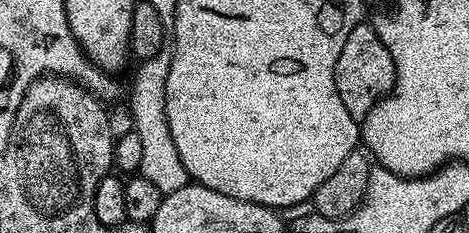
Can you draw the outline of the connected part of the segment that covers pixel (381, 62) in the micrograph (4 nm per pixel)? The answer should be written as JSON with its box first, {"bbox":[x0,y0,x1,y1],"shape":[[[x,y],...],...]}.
{"bbox":[334,22,396,123],"shape":[[[362,22],[354,26],[342,45],[341,53],[334,65],[334,83],[337,84],[337,94],[341,104],[348,109],[349,116],[357,123],[368,118],[369,112],[394,89],[396,66],[392,54],[385,44],[381,43],[375,27]]]}

